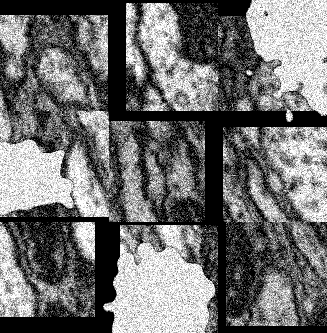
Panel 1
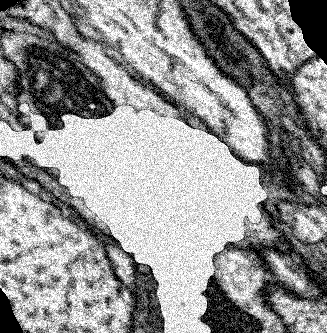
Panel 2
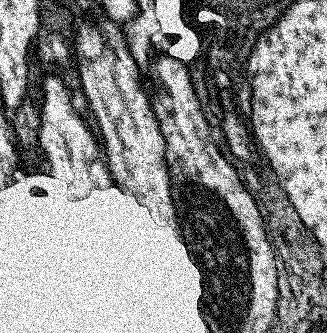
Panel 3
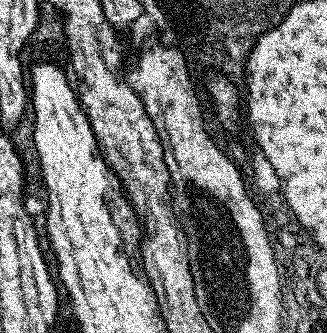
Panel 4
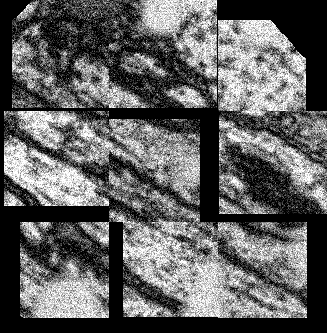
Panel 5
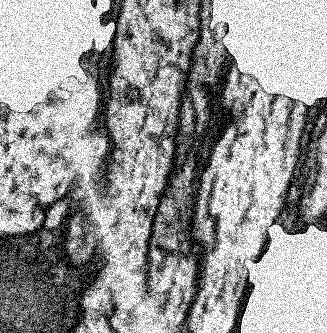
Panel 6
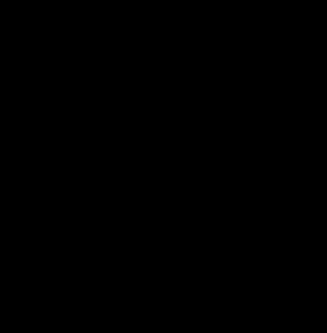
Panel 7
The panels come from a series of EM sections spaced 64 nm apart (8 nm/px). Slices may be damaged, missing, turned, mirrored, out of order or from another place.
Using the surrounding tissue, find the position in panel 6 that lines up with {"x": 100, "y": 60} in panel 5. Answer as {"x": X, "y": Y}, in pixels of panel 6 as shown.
{"x": 92, "y": 278}

